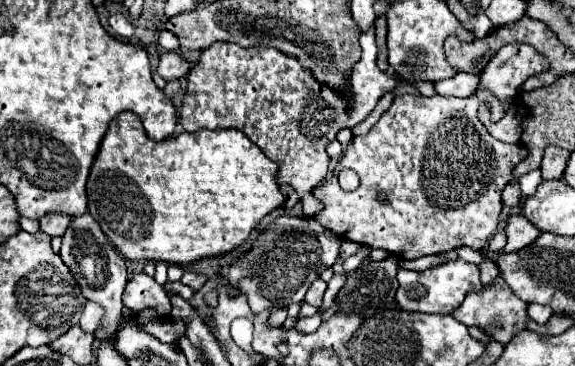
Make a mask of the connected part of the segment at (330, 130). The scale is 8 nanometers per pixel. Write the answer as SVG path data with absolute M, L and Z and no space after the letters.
M374 25L362 31L362 61L352 71L354 109L346 109L346 99L336 95L326 85L314 81L310 71L304 71L294 57L288 57L276 49L252 47L244 49L232 43L212 43L206 47L188 75L188 89L180 109L180 123L186 131L198 129L238 129L256 143L268 159L280 165L278 183L292 185L306 205L312 197L312 189L318 187L328 173L326 145L336 139L338 129L352 129L376 107L388 91L394 91L400 83L408 83L424 97L436 95L432 81L398 79L376 65Z

